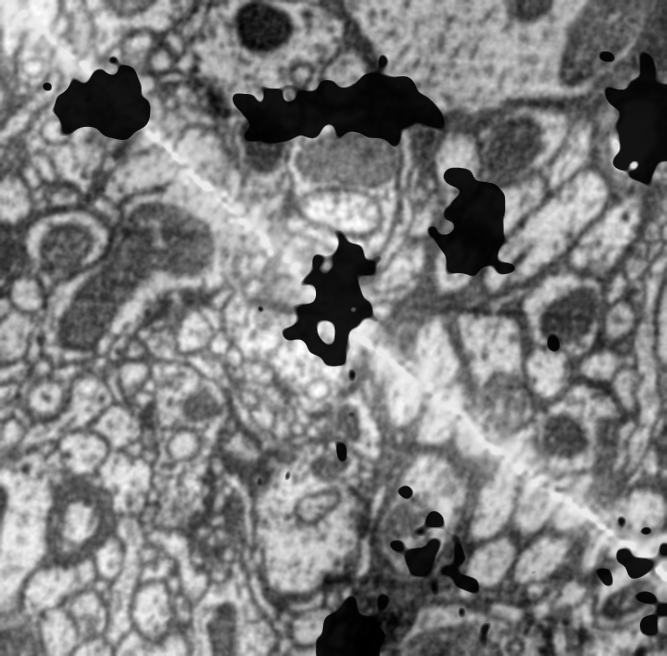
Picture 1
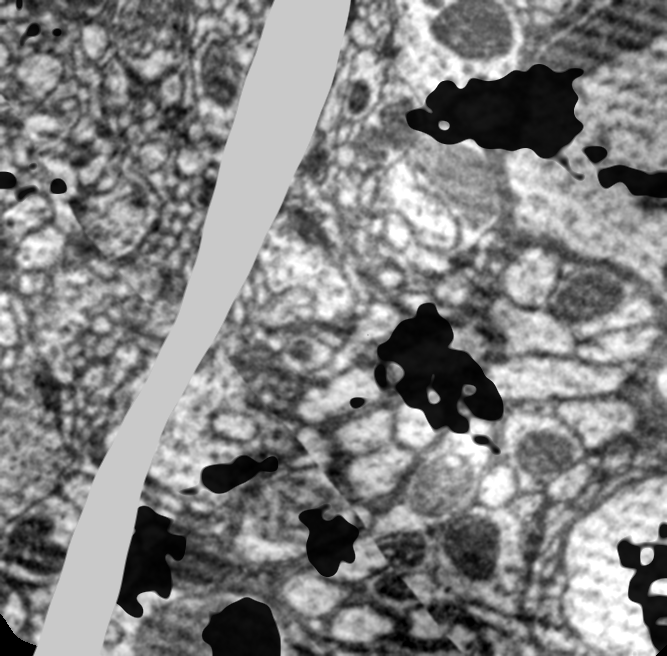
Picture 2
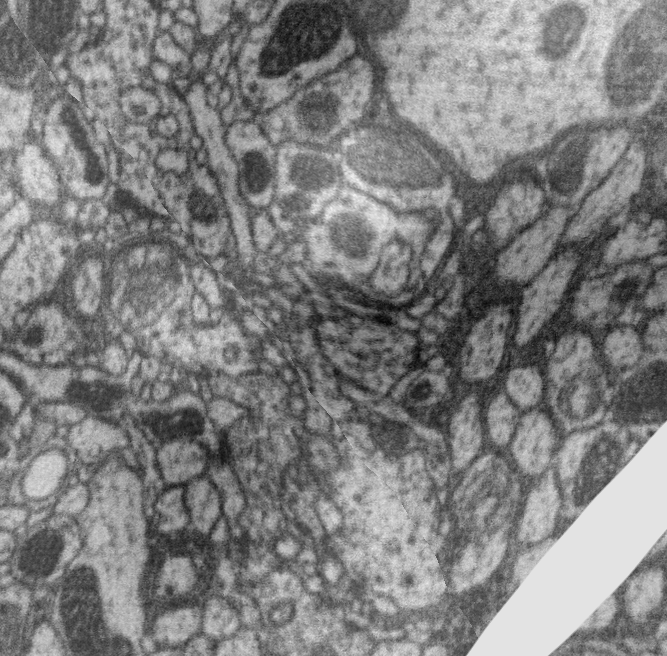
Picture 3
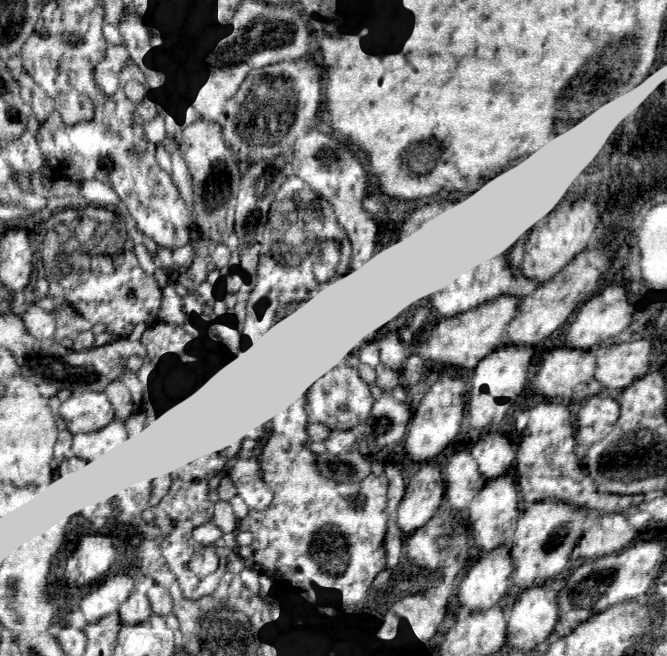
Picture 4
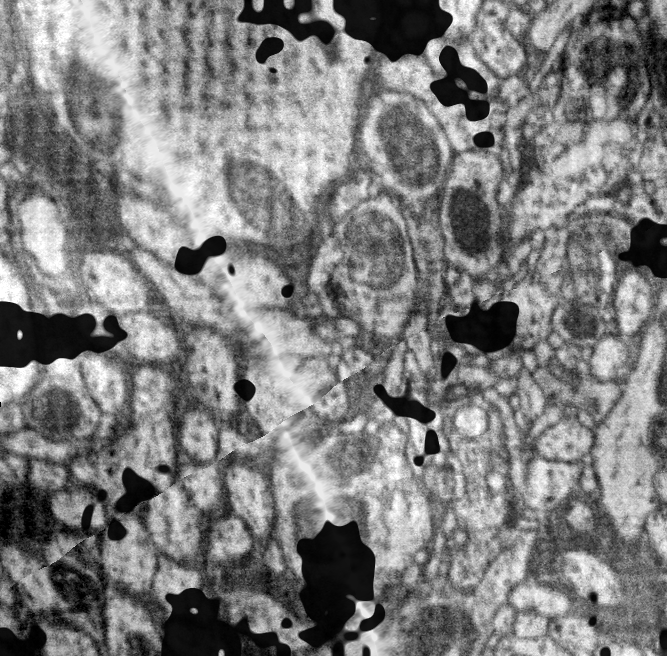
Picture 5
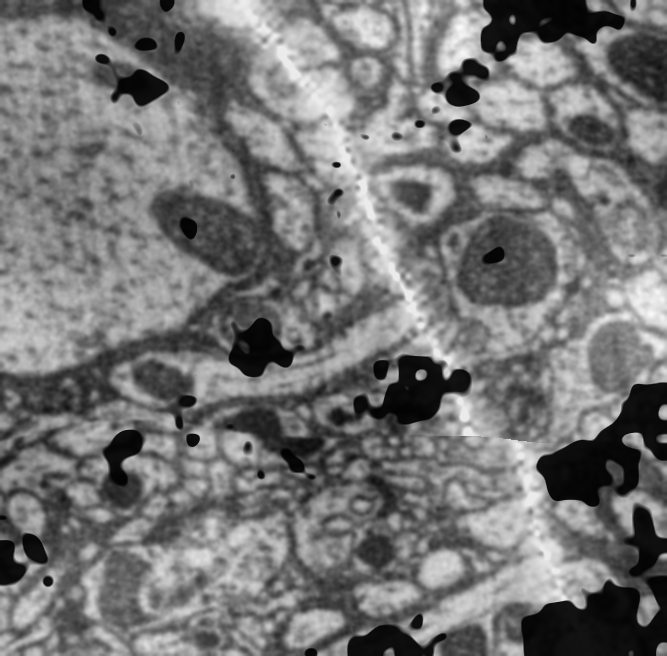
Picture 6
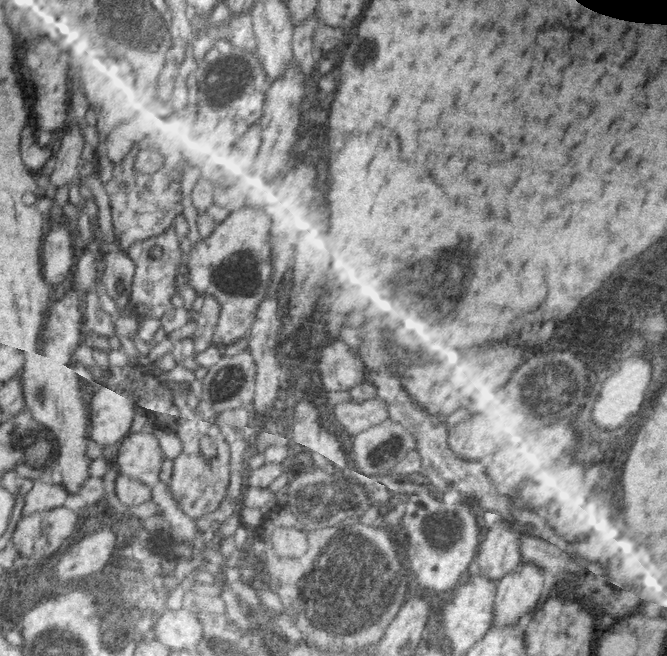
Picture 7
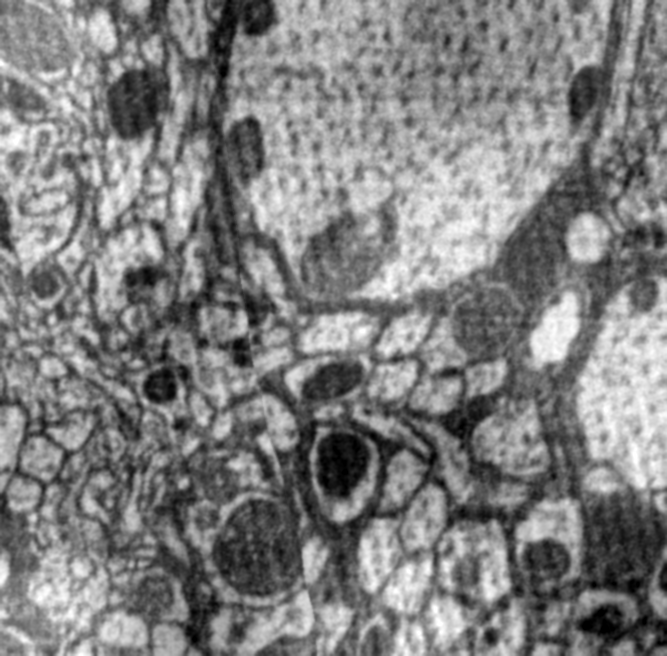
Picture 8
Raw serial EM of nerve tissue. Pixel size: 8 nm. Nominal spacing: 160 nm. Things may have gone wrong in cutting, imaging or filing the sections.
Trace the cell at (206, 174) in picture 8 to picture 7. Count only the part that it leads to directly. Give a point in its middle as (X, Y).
(279, 123)

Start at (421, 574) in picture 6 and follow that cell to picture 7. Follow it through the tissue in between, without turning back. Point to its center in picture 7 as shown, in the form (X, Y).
(114, 407)

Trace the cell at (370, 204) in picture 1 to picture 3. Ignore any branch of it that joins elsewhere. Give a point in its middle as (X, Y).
(343, 245)

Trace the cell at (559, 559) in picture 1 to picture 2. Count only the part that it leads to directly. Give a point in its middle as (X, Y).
(363, 624)

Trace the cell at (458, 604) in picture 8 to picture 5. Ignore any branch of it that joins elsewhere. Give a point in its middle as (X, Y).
(127, 559)

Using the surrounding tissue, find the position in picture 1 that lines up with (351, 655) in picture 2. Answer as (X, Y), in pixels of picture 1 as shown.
(542, 602)

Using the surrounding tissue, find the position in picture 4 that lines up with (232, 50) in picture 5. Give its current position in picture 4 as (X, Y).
(441, 30)

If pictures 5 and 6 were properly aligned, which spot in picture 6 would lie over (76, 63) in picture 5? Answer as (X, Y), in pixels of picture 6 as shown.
(46, 64)

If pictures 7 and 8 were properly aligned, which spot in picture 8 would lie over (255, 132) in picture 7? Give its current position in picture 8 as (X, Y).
(171, 143)

